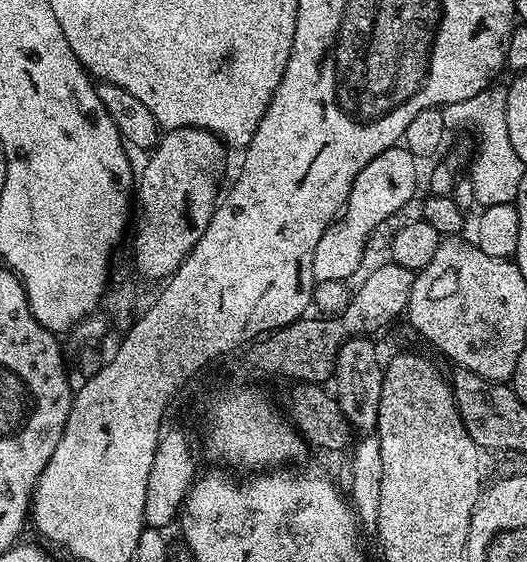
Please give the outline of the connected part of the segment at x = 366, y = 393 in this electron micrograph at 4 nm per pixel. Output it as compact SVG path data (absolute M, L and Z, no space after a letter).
M360 336L348 339L338 352L335 362L333 392L352 427L359 433L367 432L356 439L352 447L349 474L351 492L349 502L352 511L359 521L360 531L368 536L375 535L377 526L377 509L381 496L381 448L379 435L376 432L377 414L380 410L381 386L383 385L383 364L377 354L376 346L370 337Z

